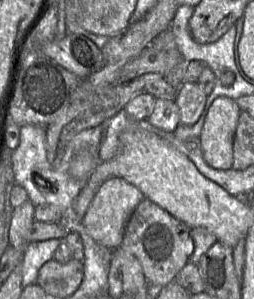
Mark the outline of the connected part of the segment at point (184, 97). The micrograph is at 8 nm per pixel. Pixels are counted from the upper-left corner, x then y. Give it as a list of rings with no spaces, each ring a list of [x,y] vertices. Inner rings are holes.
[[[197,82],[183,83],[178,89],[175,99],[179,108],[180,123],[195,124],[204,110],[207,97]]]

